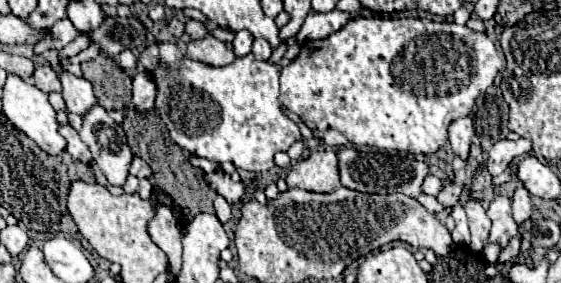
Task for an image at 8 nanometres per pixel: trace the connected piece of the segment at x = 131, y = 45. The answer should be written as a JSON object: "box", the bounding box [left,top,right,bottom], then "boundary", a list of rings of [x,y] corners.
{"box":[90,17,146,57],"boundary":[[[106,17],[100,29],[90,33],[92,41],[102,45],[102,53],[116,57],[122,49],[142,51],[146,47],[146,27],[136,19],[120,19],[120,17]]]}

